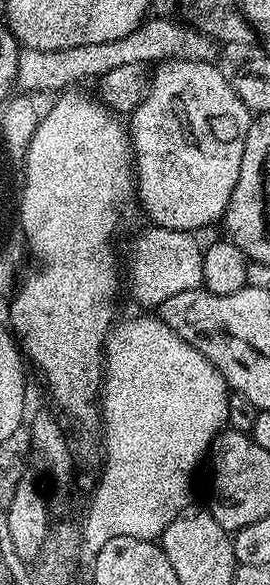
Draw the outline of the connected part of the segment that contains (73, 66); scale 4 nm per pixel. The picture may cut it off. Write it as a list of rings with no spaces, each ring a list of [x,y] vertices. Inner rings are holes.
[[[150,17],[141,23],[128,37],[116,37],[116,41],[100,41],[100,45],[72,45],[72,49],[56,49],[55,51],[41,51],[27,47],[19,50],[17,64],[16,83],[19,88],[23,87],[23,92],[34,93],[30,91],[54,91],[61,92],[63,89],[73,88],[75,85],[82,85],[85,79],[91,81],[99,77],[112,73],[112,69],[121,69],[123,65],[136,65],[142,67],[156,65],[161,61],[168,59],[191,59],[192,61],[204,61],[205,63],[214,63],[217,60],[219,44],[205,35],[202,31],[197,31],[195,27],[185,25],[183,22],[173,23],[175,20],[170,17]]]

